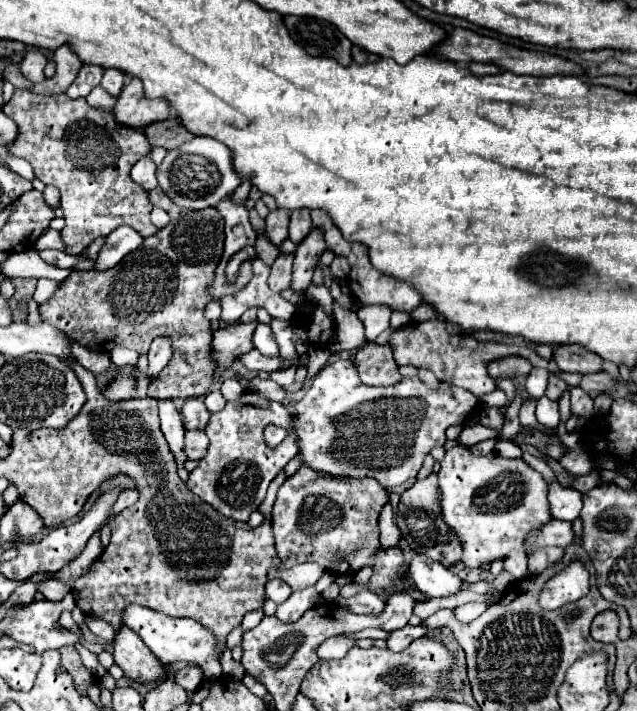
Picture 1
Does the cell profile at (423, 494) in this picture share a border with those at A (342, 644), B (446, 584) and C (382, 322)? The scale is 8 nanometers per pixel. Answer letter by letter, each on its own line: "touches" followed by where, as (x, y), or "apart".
A: apart
B: touches (433, 560)
C: apart

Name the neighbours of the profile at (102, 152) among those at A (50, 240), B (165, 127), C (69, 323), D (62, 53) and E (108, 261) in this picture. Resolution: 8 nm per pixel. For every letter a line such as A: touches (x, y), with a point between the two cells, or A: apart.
A: touches (64, 241)
B: touches (147, 138)
C: touches (150, 199)
D: touches (45, 94)
E: touches (131, 227)

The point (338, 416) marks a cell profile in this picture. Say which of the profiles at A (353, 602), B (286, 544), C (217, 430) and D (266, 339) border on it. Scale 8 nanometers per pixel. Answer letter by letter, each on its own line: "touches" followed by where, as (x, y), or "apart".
A: apart
B: touches (347, 475)
C: touches (294, 430)
D: apart

